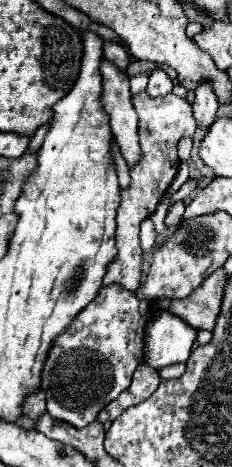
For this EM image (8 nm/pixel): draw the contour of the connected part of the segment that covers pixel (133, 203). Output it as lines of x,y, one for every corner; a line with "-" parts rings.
141,92
133,96
133,106
139,114
139,140
141,140
143,158
131,170
129,190
123,190
123,198
117,210
117,236
115,236
119,256
107,268
103,284
121,284
123,288
135,292
137,284
141,284
141,254
143,254
139,244
139,224
155,212
159,200
163,198
165,190
169,188
179,168
177,142
183,136
195,134
197,124
191,114
191,104
185,98
175,96
173,92
159,98
151,98
147,92

